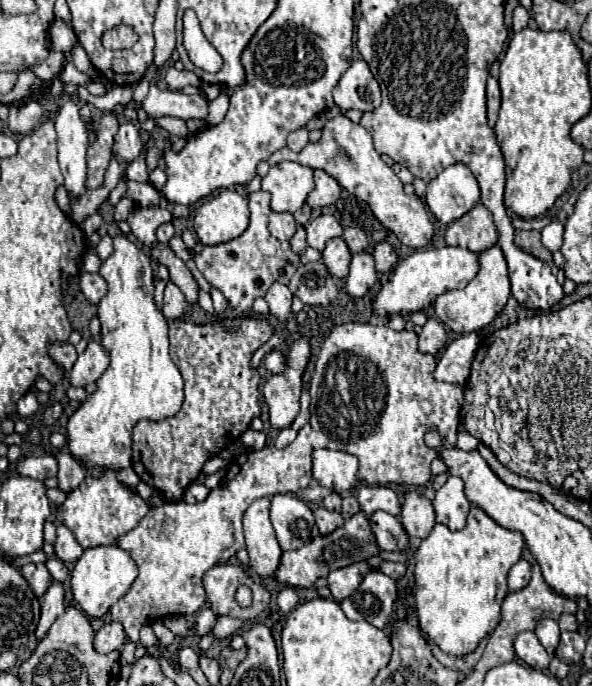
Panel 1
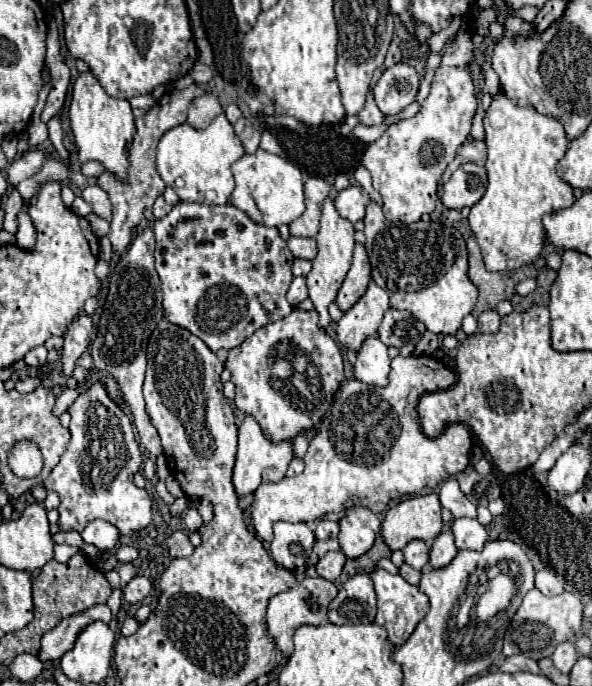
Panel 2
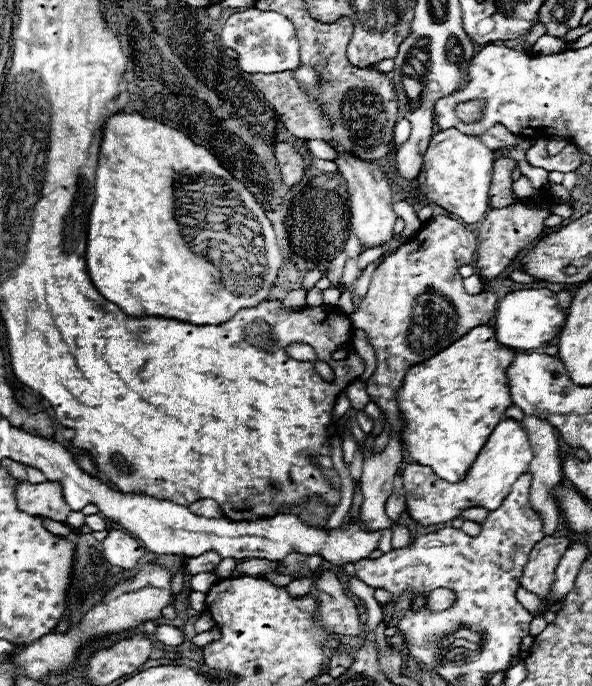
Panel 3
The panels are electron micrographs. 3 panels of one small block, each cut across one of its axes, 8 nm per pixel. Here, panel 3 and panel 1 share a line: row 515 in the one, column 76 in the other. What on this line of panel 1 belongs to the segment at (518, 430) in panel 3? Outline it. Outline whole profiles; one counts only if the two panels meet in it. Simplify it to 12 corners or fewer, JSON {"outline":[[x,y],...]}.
{"outline":[[126,236],[100,274],[110,366],[68,418],[84,468],[130,466],[132,430],[180,412],[150,256]]}

